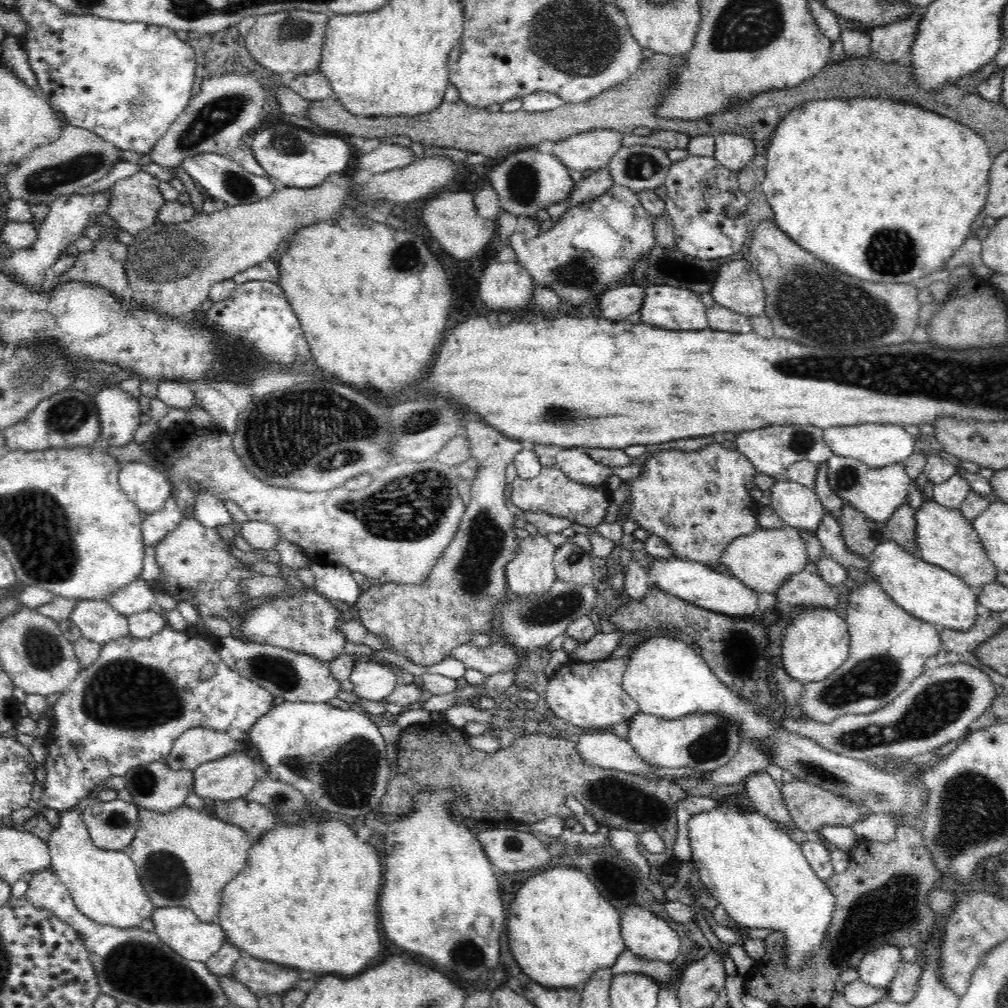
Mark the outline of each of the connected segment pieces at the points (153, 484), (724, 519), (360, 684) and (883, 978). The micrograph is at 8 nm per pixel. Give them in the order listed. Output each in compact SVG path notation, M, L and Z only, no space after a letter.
M143 462L122 464L119 483L144 517L161 510L172 494L162 469Z
M712 444L700 450L680 451L674 448L652 449L652 456L641 466L640 476L630 479L630 514L652 535L663 538L673 550L674 557L704 563L709 567L722 566L720 554L733 540L760 530L758 503L750 496L745 484L753 481L756 470L752 462L738 450L728 450L722 444Z
M358 661L350 680L354 684L353 691L366 700L384 700L397 685L396 673L375 661Z
M886 944L866 954L857 966L859 980L870 987L888 991L901 962L900 948Z

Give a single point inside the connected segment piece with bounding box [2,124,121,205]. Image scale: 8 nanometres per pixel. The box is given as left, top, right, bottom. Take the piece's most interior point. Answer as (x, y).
(78, 157)

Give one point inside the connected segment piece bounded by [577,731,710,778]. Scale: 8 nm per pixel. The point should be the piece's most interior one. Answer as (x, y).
(608, 750)

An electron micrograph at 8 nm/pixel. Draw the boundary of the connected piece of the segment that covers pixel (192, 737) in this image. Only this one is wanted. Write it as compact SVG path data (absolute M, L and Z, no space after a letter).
M192 728L175 740L166 763L172 770L194 770L206 762L224 758L237 750L238 742L227 733Z

